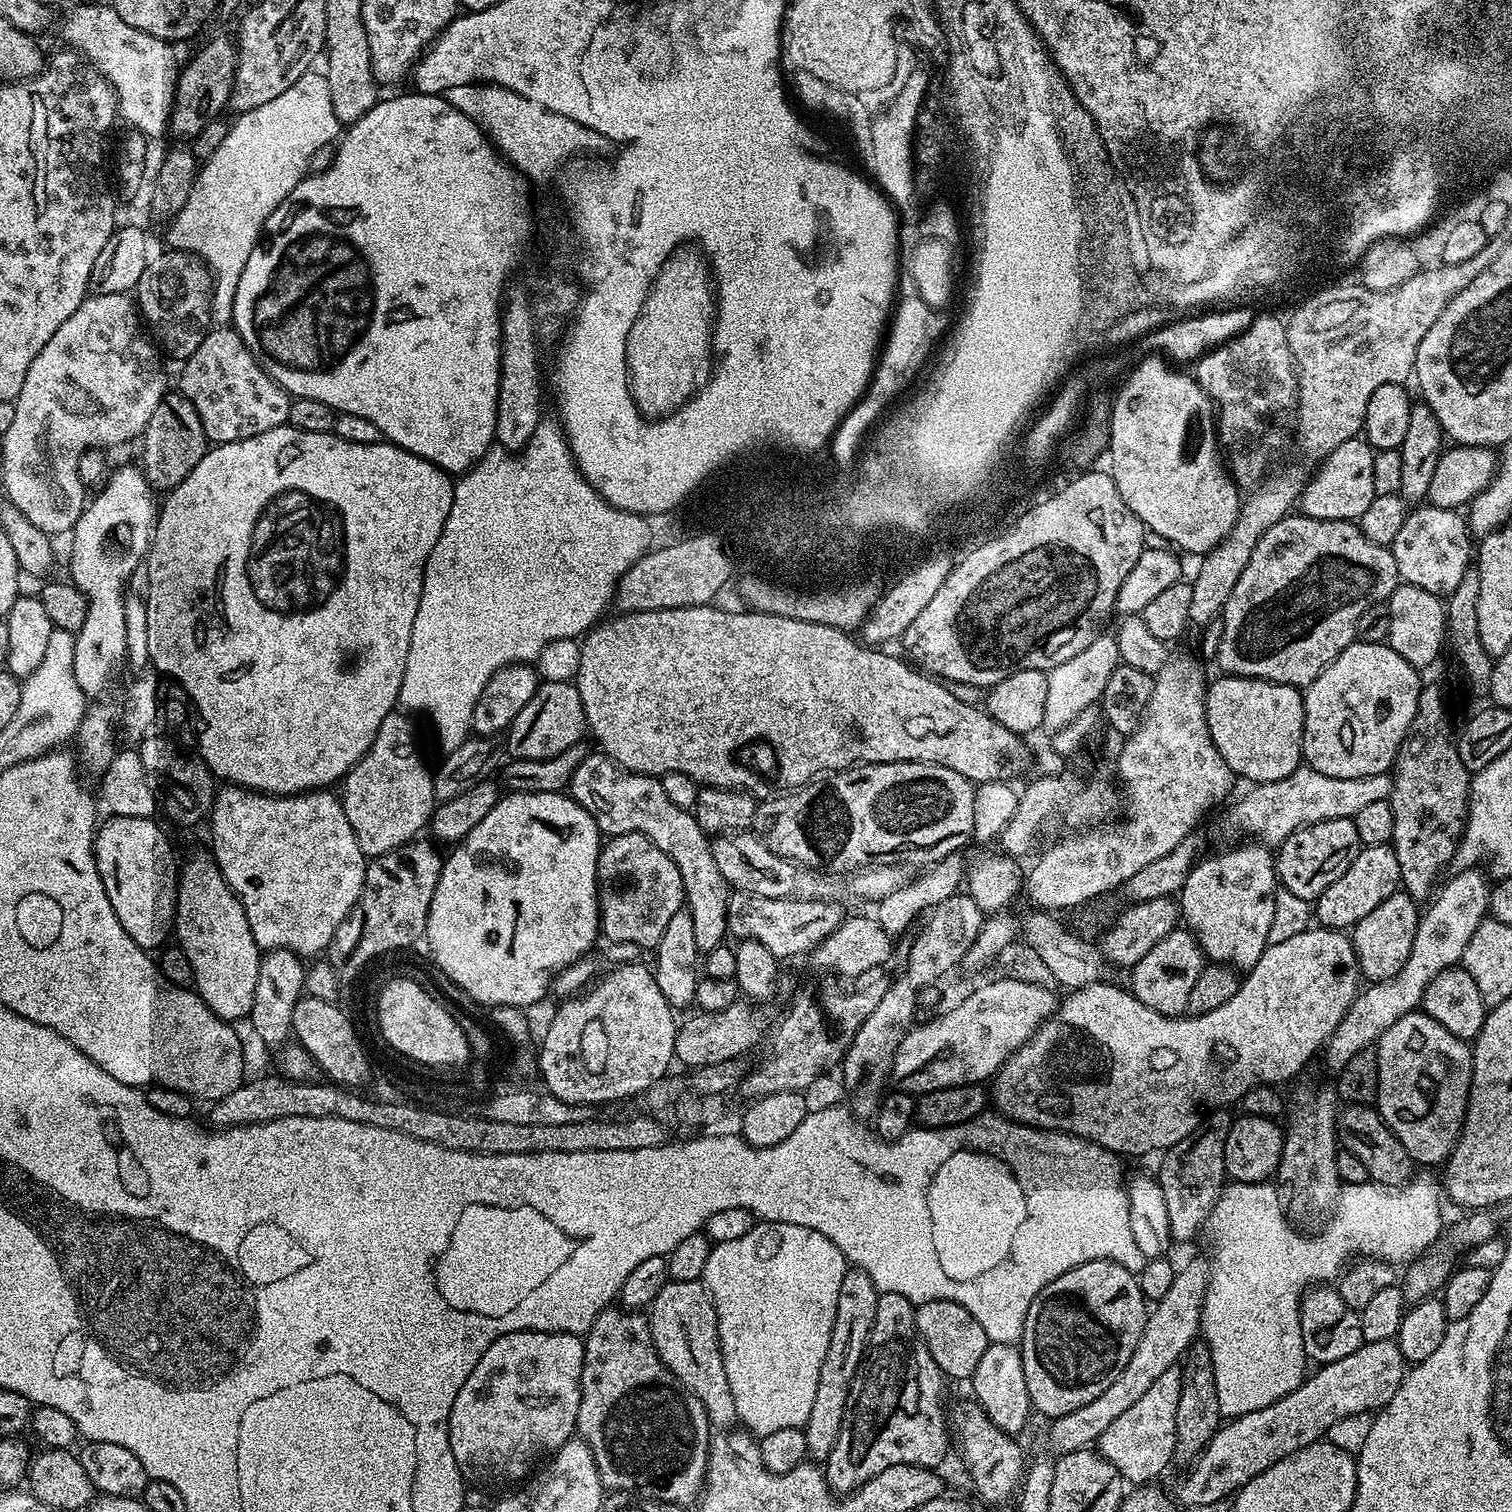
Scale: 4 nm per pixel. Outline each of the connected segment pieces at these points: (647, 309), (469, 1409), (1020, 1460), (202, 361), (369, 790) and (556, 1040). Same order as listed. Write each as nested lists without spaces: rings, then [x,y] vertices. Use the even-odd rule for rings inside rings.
[[[679,248],[667,259],[653,279],[639,314],[627,334],[626,350],[629,391],[641,415],[662,418],[671,415],[689,397],[708,383],[714,368],[712,330],[715,325],[715,295],[707,261],[692,248]]]
[[[515,1332],[494,1341],[486,1354],[478,1358],[478,1366],[470,1370],[470,1378],[462,1382],[462,1390],[458,1390],[458,1398],[454,1398],[454,1410],[450,1410],[450,1450],[458,1467],[469,1473],[509,1476],[519,1481],[541,1463],[540,1456],[555,1454],[565,1442],[573,1439],[583,1361],[584,1341],[571,1332]]]
[[[975,1402],[960,1404],[953,1412],[951,1409],[950,1424],[955,1439],[956,1436],[960,1439],[960,1452],[968,1467],[968,1476],[972,1479],[973,1486],[980,1491],[981,1498],[1011,1501],[1017,1495],[1026,1473],[1026,1459],[1024,1460],[1024,1452],[1019,1444],[1021,1441],[998,1430],[998,1426],[990,1422],[988,1415]]]
[[[231,326],[213,327],[202,338],[198,350],[190,354],[187,360],[179,365],[180,367],[180,388],[179,395],[185,396],[198,410],[198,418],[202,422],[202,430],[208,435],[213,445],[237,444],[239,440],[254,438],[254,434],[266,434],[266,430],[274,430],[278,426],[288,423],[290,406],[292,400],[278,382],[274,382],[258,366],[258,362],[250,350],[242,342],[242,338]]]
[[[393,714],[382,722],[370,750],[348,772],[342,781],[342,803],[346,810],[346,818],[354,830],[354,838],[358,838],[358,846],[365,857],[384,856],[396,848],[417,839],[420,832],[432,819],[432,813],[438,803],[432,789],[433,769],[428,769],[424,756],[420,753],[420,740],[416,737],[416,728],[412,725],[413,717],[408,714]]]
[[[635,962],[613,967],[609,976],[600,976],[583,994],[565,999],[553,1014],[548,1033],[538,1047],[538,1072],[544,1075],[543,1087],[562,1102],[604,1106],[611,1100],[639,1097],[669,1075],[668,1067],[674,1064],[676,1055],[677,1013],[658,990],[655,971],[642,965]]]

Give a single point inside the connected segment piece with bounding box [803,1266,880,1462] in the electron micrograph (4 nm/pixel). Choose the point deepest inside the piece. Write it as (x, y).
(858, 1300)

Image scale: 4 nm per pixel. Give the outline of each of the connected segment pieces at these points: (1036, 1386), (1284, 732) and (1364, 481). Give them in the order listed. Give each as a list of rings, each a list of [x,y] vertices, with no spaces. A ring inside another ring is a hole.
[[[1091,1260],[1074,1266],[1066,1270],[1066,1274],[1054,1278],[1054,1282],[1045,1286],[1036,1295],[1034,1302],[1030,1302],[1030,1310],[1026,1314],[1024,1323],[1024,1333],[1018,1341],[1022,1370],[1026,1374],[1026,1390],[1030,1394],[1033,1409],[1037,1413],[1040,1411],[1042,1415],[1048,1416],[1047,1418],[1055,1418],[1062,1414],[1070,1414],[1070,1410],[1078,1410],[1078,1406],[1086,1406],[1086,1402],[1094,1402],[1094,1398],[1098,1398],[1098,1394],[1102,1394],[1102,1390],[1106,1390],[1106,1386],[1110,1386],[1110,1382],[1114,1382],[1114,1378],[1118,1378],[1118,1374],[1122,1374],[1122,1370],[1130,1362],[1130,1354],[1134,1354],[1134,1346],[1138,1346],[1138,1338],[1142,1338],[1142,1330],[1148,1321],[1149,1311],[1149,1305],[1140,1289],[1137,1273],[1126,1270],[1126,1266],[1118,1266],[1118,1262],[1113,1260]]]
[[[1217,675],[1217,680],[1207,685],[1204,697],[1206,722],[1210,738],[1222,754],[1233,777],[1250,780],[1253,785],[1277,782],[1301,767],[1304,754],[1304,698],[1299,687],[1276,684],[1272,680],[1254,680],[1251,676]]]
[[[1363,438],[1347,440],[1323,457],[1321,464],[1324,465],[1313,474],[1312,481],[1303,485],[1298,497],[1299,511],[1315,520],[1359,521],[1376,497],[1372,445]]]

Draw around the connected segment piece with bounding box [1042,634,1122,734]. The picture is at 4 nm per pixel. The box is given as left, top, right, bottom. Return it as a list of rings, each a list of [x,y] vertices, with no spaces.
[[[1101,634],[1094,642],[1090,642],[1090,646],[1086,646],[1086,650],[1082,650],[1082,654],[1074,654],[1070,662],[1062,662],[1062,666],[1048,669],[1043,731],[1048,731],[1048,734],[1058,732],[1064,726],[1069,726],[1074,718],[1085,710],[1086,706],[1099,703],[1106,689],[1106,682],[1121,663],[1115,635]]]

